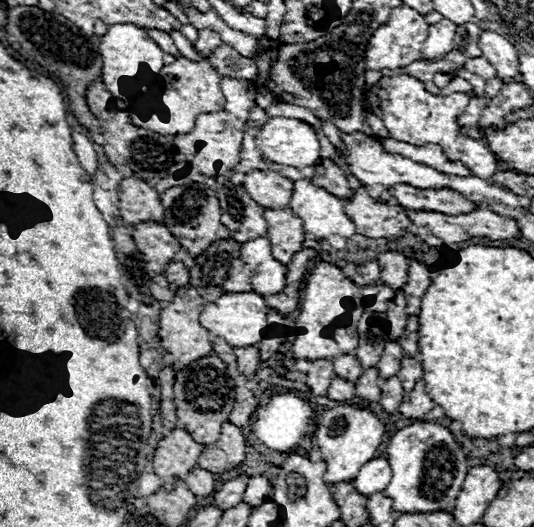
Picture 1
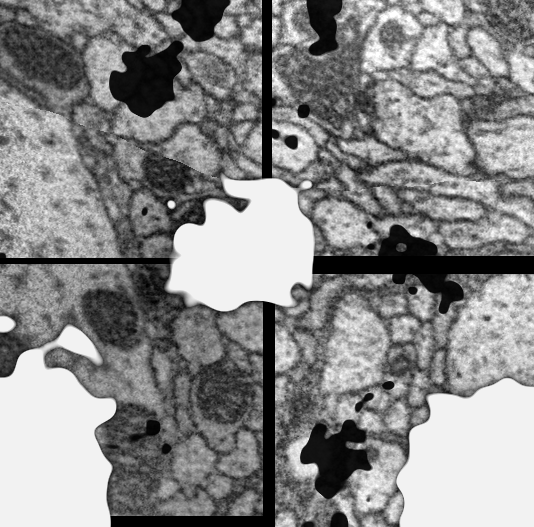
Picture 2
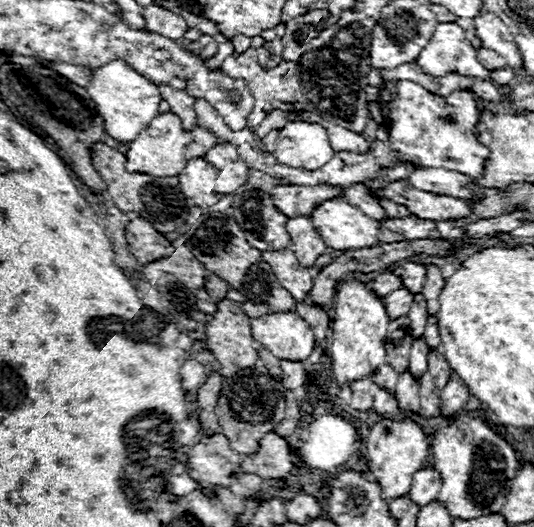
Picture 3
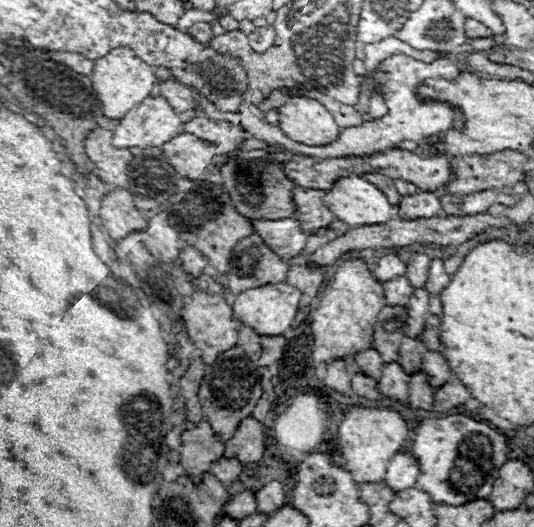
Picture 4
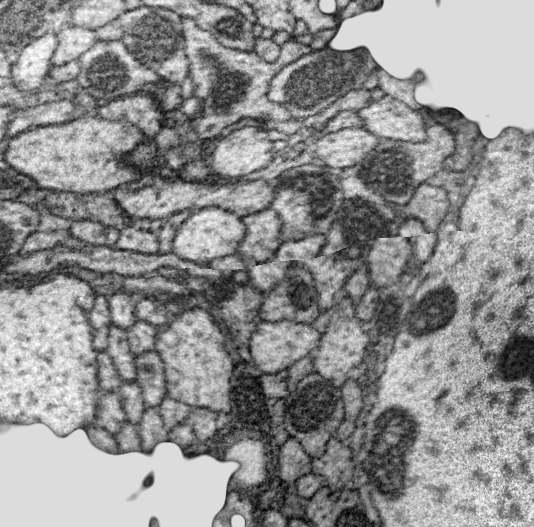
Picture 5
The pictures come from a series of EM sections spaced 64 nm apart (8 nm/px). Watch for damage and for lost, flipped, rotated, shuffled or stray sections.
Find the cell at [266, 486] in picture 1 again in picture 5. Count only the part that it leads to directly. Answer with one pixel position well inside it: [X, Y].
[273, 525]

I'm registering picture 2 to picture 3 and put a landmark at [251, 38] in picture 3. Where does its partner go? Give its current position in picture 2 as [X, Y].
[238, 17]

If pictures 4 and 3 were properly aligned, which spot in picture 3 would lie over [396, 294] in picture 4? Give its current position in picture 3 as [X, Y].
[397, 312]

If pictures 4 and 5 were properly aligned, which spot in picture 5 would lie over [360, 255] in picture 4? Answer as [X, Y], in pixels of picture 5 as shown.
[185, 295]

